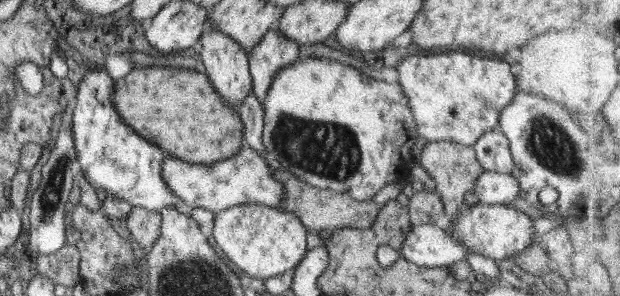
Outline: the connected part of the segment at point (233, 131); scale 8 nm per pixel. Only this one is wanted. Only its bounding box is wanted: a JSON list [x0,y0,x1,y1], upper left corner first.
[112,68,244,164]

